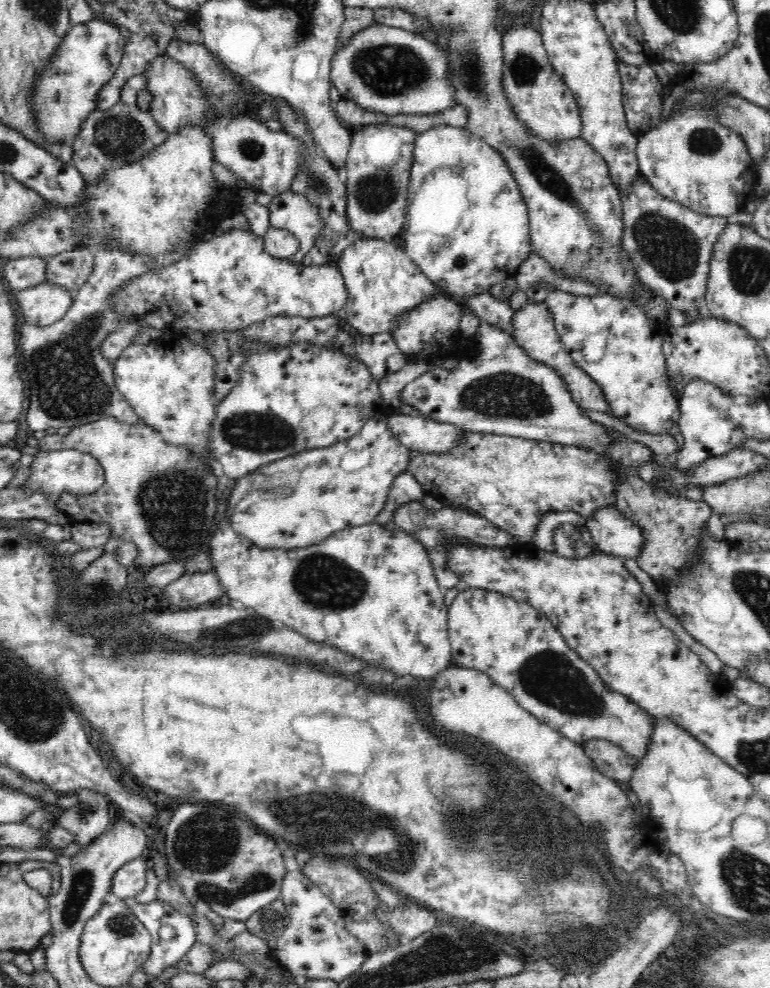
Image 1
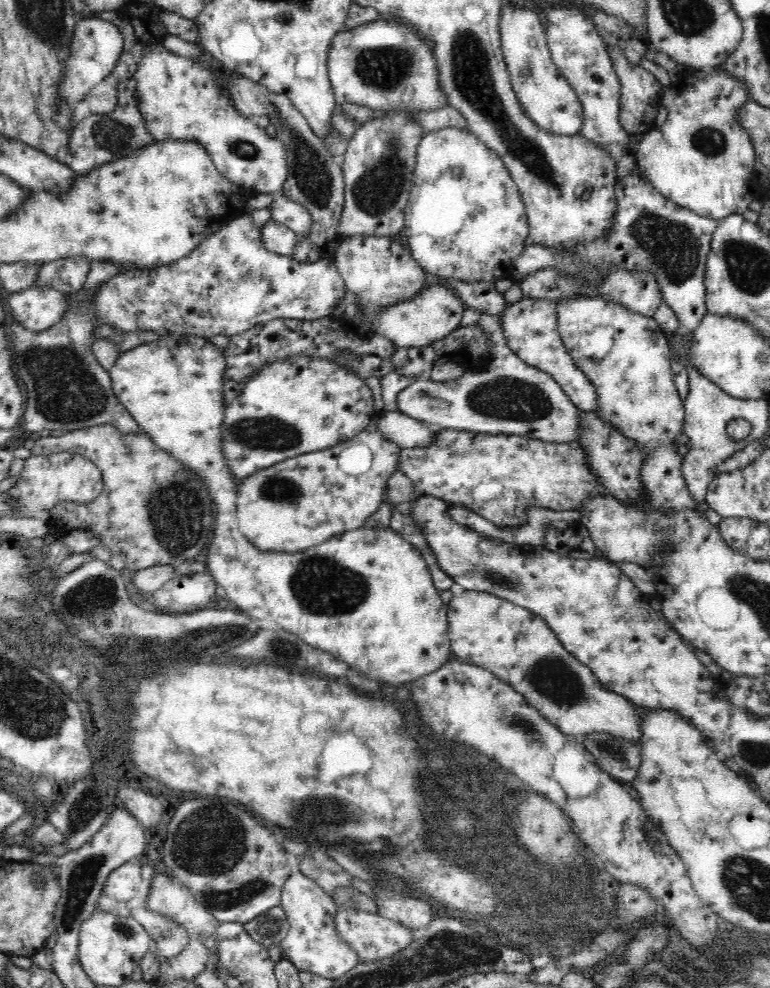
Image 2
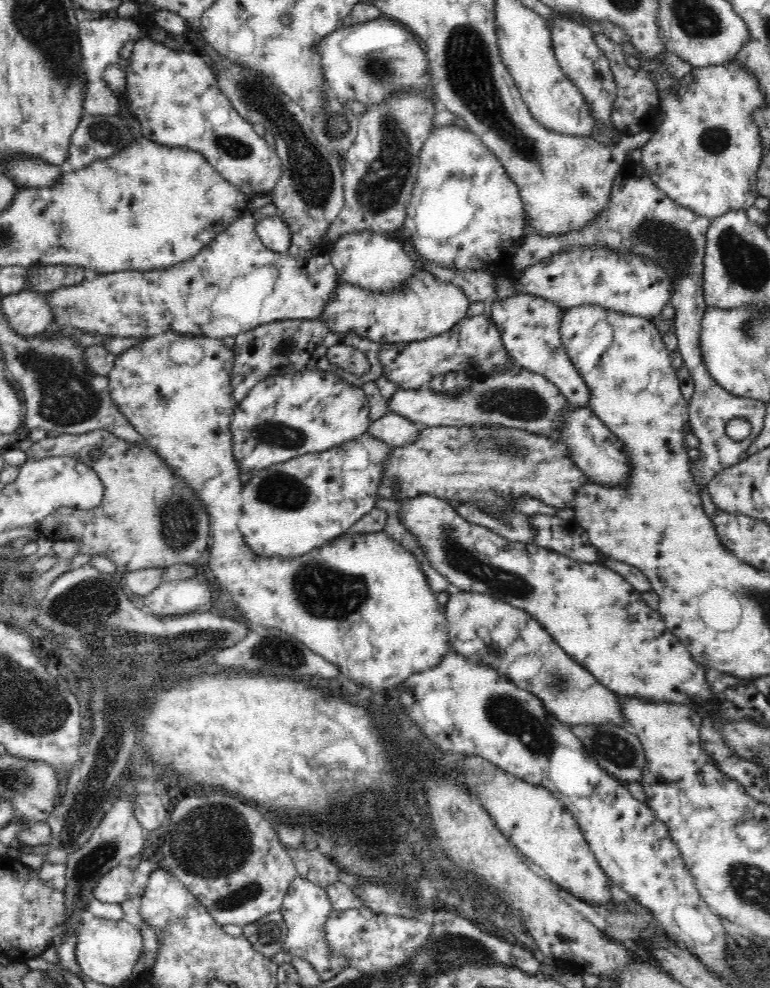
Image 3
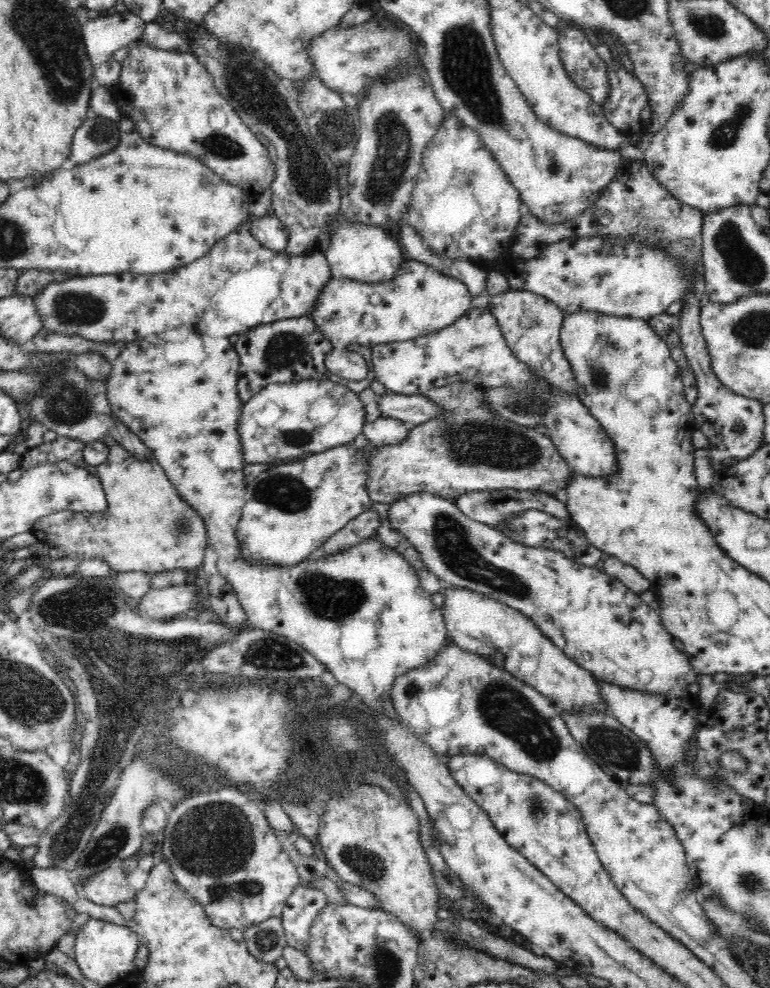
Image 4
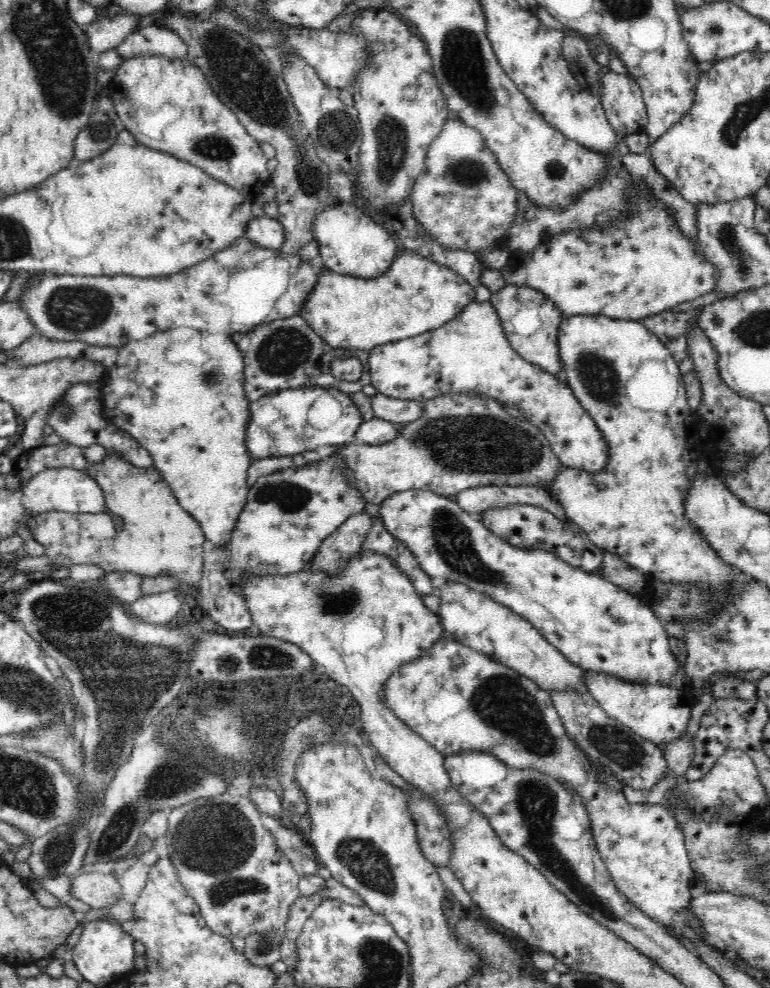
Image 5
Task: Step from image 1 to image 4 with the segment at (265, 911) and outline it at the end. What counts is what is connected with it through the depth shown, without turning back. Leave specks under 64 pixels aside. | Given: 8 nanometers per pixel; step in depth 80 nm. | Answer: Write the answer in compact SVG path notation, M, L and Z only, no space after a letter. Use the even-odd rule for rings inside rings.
M272 916L260 924L246 928L243 938L247 949L256 960L273 964L282 957L282 949L287 945L281 918Z

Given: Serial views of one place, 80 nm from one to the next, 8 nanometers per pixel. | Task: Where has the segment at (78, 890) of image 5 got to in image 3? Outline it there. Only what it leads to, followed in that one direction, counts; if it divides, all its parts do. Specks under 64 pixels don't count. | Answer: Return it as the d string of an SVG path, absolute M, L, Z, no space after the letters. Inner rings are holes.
M127 863L111 868L94 887L93 898L118 904L142 894L142 887L134 880L133 870Z

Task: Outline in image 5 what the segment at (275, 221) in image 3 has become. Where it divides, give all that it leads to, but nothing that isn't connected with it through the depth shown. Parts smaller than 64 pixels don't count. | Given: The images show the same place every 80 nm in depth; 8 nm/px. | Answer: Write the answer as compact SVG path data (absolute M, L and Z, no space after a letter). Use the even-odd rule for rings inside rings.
M252 217L245 227L245 236L262 248L278 251L285 241L282 223L270 217Z

